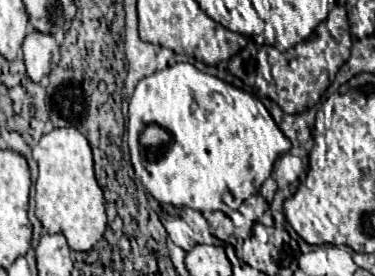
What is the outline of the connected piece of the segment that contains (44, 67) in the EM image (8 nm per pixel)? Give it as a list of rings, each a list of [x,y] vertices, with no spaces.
[[[38,30],[26,34],[22,50],[28,76],[34,82],[40,82],[40,78],[54,70],[60,60],[60,46],[56,38],[52,34],[38,34]]]

